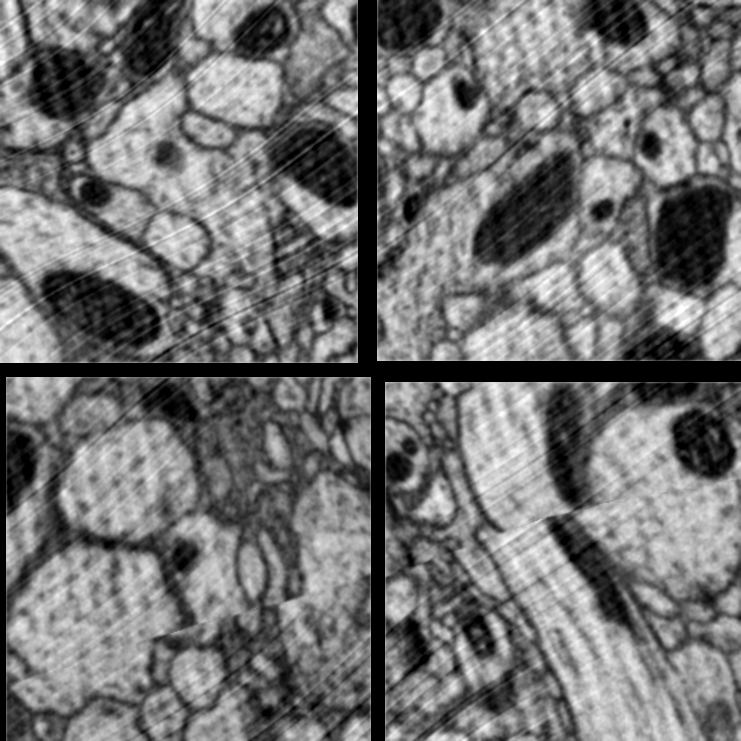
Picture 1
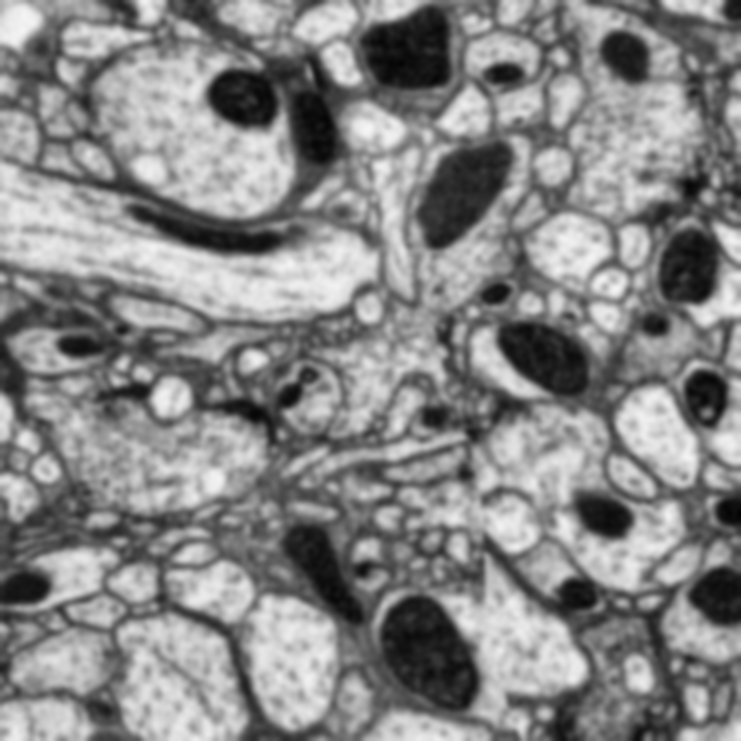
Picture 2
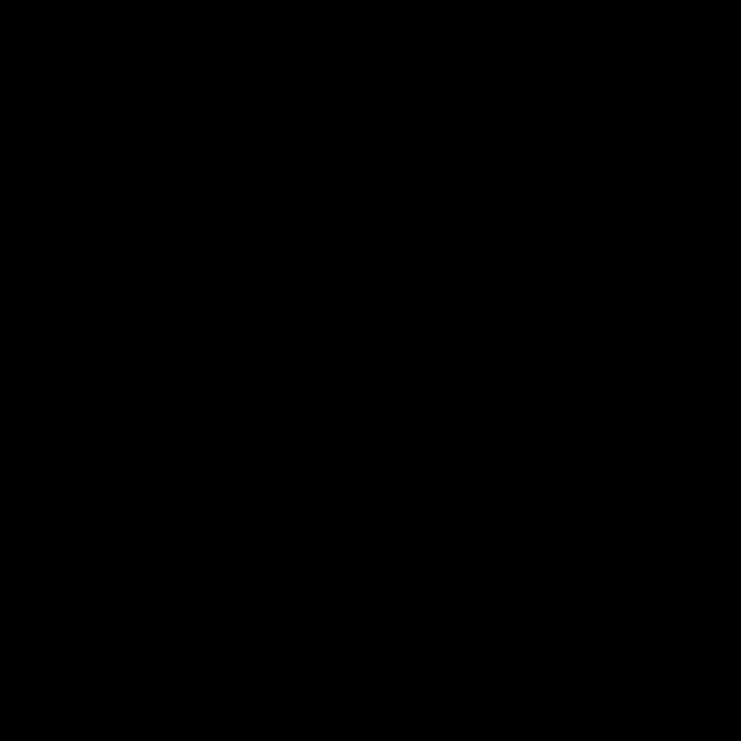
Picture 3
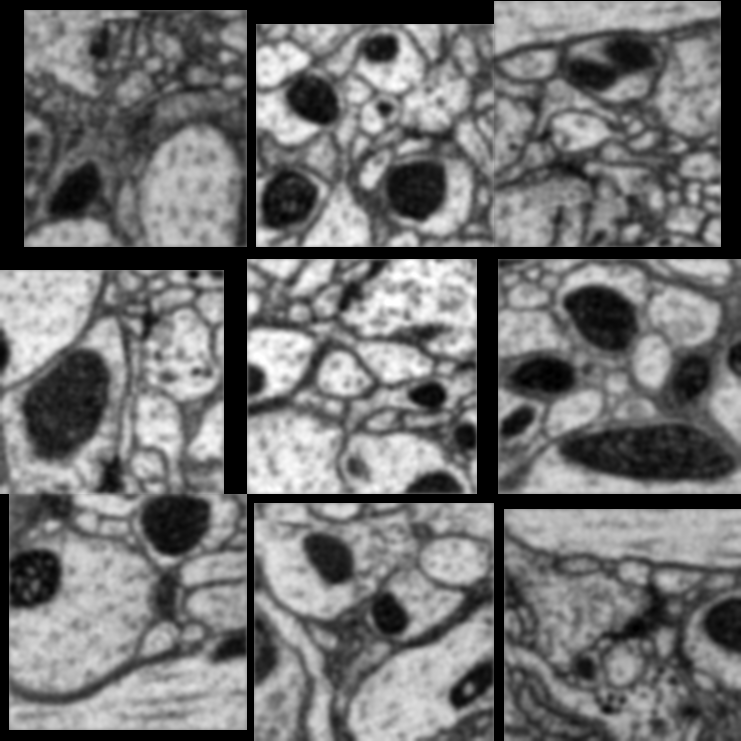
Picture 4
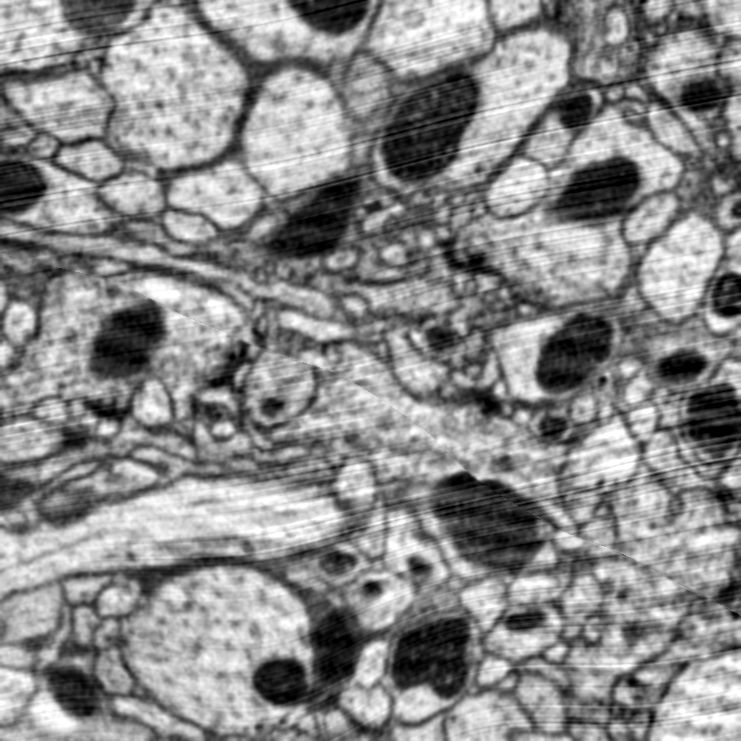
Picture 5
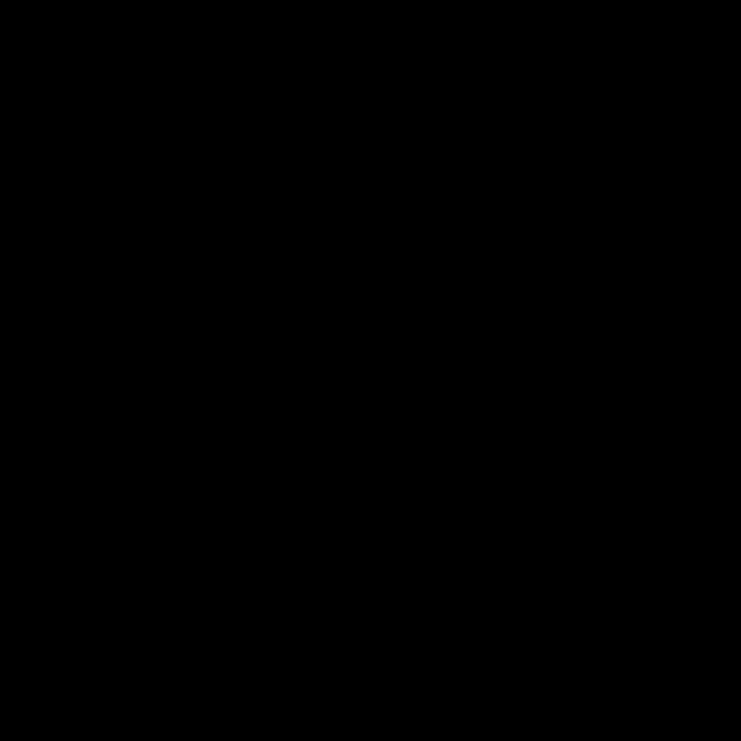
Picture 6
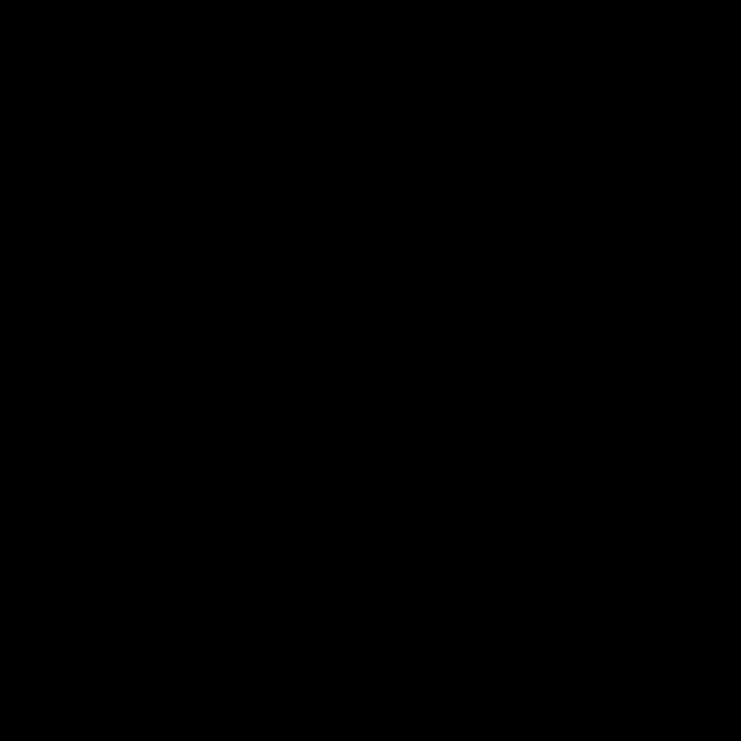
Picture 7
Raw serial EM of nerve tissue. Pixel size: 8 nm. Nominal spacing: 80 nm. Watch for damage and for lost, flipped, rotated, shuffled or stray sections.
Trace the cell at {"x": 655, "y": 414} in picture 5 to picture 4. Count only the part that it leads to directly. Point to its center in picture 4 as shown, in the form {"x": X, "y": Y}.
{"x": 378, "y": 113}

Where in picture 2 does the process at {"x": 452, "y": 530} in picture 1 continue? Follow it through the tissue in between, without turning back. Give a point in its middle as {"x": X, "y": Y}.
{"x": 212, "y": 349}

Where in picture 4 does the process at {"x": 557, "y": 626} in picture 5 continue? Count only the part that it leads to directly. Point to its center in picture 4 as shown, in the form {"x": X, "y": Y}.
{"x": 510, "y": 333}

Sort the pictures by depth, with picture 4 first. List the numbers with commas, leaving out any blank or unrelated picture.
4, 1, 2, 5

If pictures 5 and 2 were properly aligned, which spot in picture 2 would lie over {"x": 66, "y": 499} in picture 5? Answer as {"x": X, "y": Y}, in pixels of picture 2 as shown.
{"x": 50, "y": 277}

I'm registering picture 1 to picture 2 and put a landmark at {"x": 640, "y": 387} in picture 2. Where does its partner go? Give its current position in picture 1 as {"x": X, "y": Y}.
{"x": 287, "y": 89}

